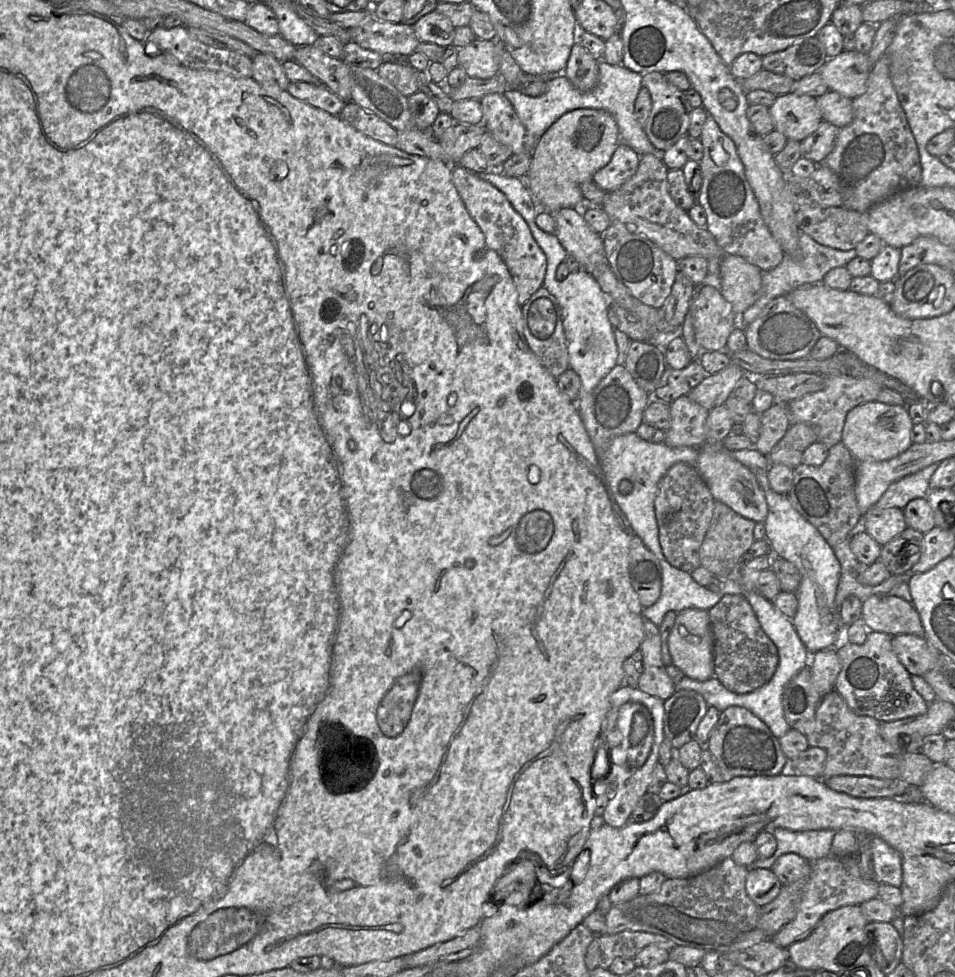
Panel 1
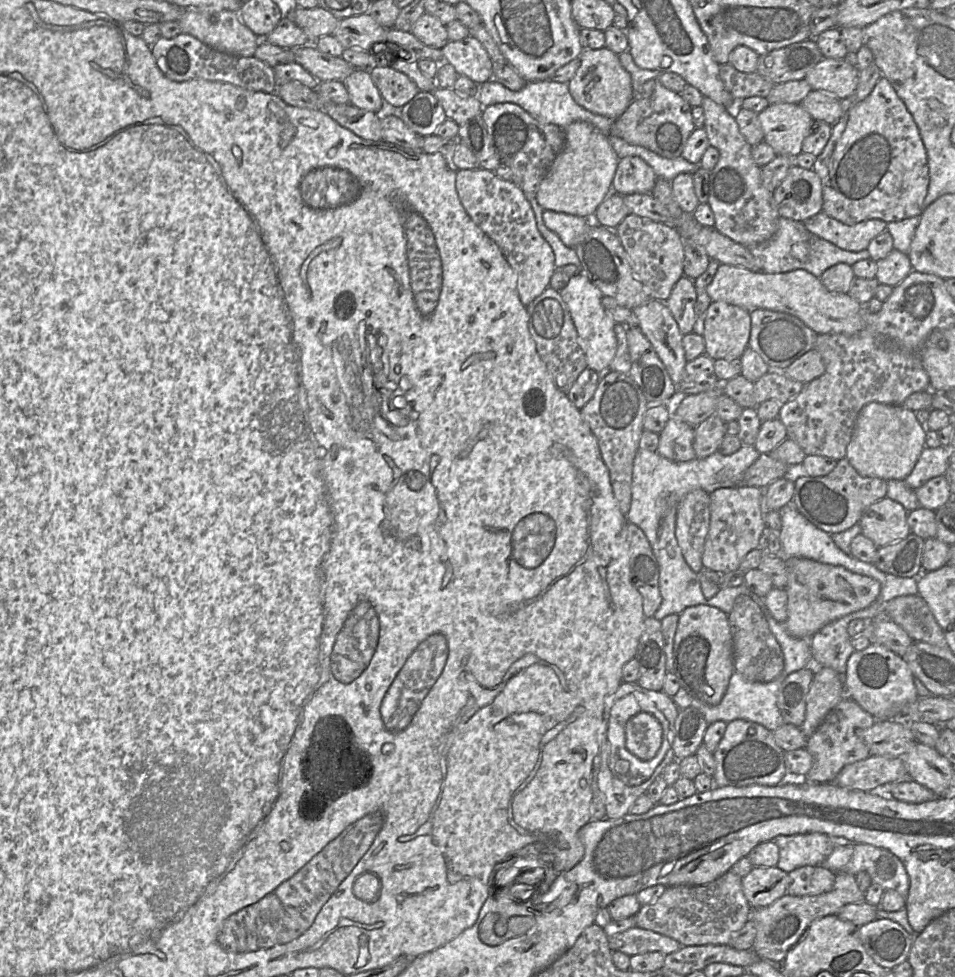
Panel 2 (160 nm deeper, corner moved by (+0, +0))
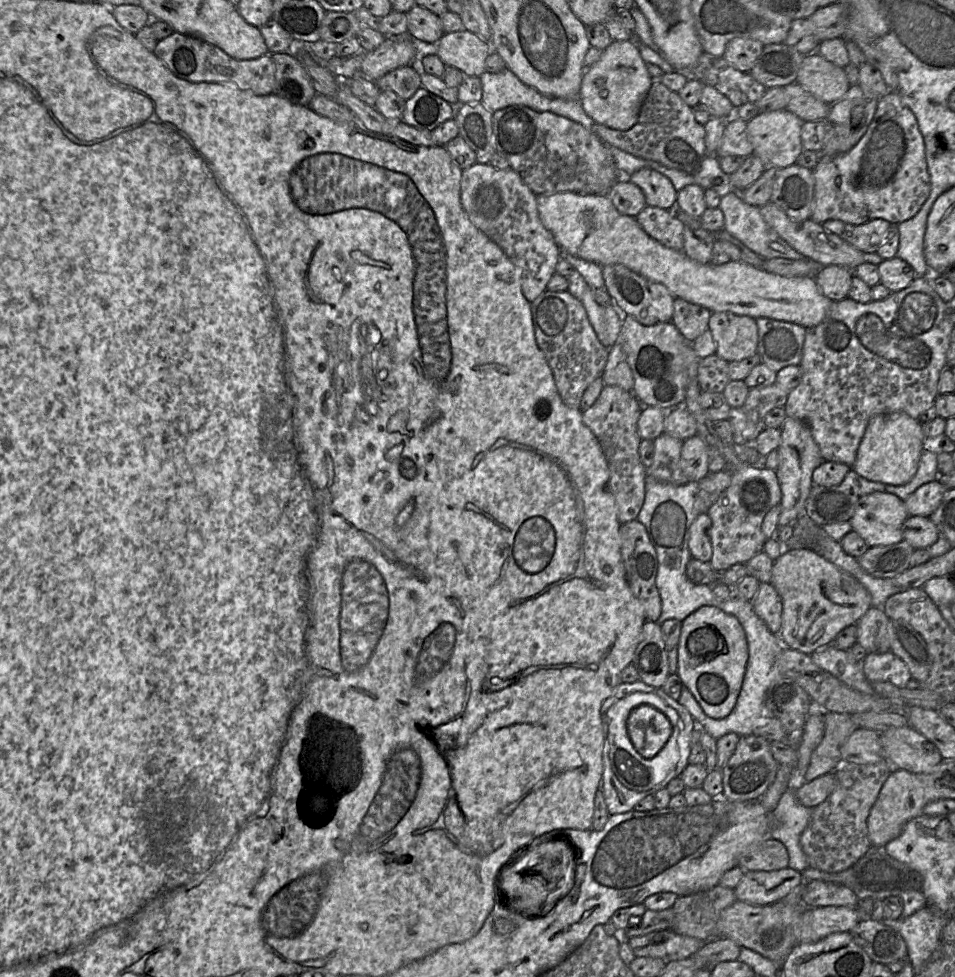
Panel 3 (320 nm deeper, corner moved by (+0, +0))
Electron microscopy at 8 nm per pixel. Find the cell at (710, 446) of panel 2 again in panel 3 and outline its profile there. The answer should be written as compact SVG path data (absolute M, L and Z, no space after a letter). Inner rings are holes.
M699 434L683 442L681 469L688 482L699 482L710 473L708 469L708 450L708 444Z

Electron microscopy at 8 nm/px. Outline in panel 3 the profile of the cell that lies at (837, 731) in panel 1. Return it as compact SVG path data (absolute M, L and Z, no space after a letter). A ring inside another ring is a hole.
M825 711L825 729L818 746L812 751L803 782L810 782L835 771L842 765L841 748L859 727L851 714Z

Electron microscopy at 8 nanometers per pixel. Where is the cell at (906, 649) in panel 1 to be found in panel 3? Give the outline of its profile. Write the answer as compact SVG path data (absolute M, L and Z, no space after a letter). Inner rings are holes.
M871 606L855 624L858 630L857 642L868 653L890 651L890 621L881 607Z

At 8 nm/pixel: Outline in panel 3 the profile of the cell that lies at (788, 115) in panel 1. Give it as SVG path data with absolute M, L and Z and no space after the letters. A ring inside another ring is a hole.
M787 109L758 113L754 118L747 121L747 134L753 146L753 154L766 167L782 169L796 164L803 151L801 143L802 124L803 121Z

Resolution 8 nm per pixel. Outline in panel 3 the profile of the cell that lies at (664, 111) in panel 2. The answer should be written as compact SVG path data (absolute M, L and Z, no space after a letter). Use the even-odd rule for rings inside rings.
M660 82L652 83L641 105L638 120L630 129L615 130L594 122L591 131L606 145L690 175L699 172L703 159L708 155L704 126L695 120L691 107L678 93Z

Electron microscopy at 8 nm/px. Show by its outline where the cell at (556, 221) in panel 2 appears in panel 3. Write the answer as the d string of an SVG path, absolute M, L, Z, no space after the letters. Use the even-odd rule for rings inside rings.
M559 192L538 195L537 210L542 225L553 235L562 252L571 254L599 266L620 264L653 282L663 284L677 298L703 306L713 312L729 312L741 316L770 318L812 328L827 316L832 302L823 295L814 278L784 277L756 268L745 262L729 261L722 265L702 264L690 259L684 251L665 247L651 238L638 224L635 217L620 214L611 200L602 195Z

